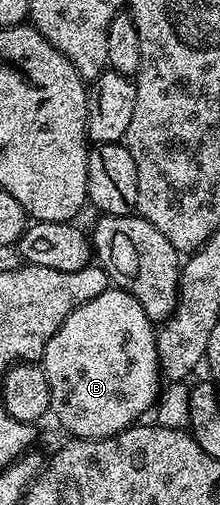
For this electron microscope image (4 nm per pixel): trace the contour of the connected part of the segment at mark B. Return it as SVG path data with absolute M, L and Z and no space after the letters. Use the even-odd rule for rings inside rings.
M109 289L98 293L86 305L74 309L62 321L58 333L50 337L44 350L42 366L50 385L51 414L77 439L105 439L133 426L144 414L155 408L162 390L160 358L156 349L157 328L146 317L146 309L138 305L130 293Z

